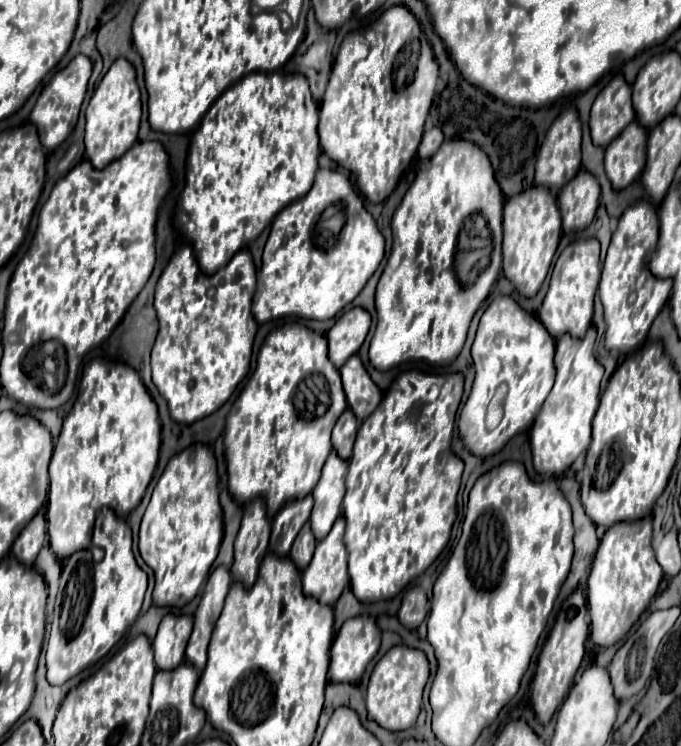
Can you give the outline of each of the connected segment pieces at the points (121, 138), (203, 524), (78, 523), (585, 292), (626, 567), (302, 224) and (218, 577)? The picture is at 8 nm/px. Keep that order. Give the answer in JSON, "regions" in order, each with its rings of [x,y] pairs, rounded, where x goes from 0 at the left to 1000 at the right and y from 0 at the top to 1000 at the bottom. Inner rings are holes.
{"regions":[[[[173,78],[147,107],[126,145],[123,193],[126,193],[126,212],[135,217],[138,225],[153,225],[164,214],[176,212],[203,188],[206,155],[209,155],[209,137],[200,110],[200,94],[185,78]]],[[[285,595],[244,622],[206,702],[203,735],[229,772],[229,812],[270,812],[291,796],[326,727],[326,697],[317,614],[305,598]]],[[[140,481],[123,491],[120,507],[115,515],[115,531],[94,563],[91,579],[79,598],[76,619],[70,633],[73,650],[68,676],[68,697],[73,735],[82,745],[94,748],[112,737],[132,732],[135,705],[141,686],[150,678],[164,681],[173,692],[191,689],[203,673],[209,670],[214,651],[223,643],[229,619],[232,619],[232,601],[235,601],[235,566],[232,566],[232,547],[220,531],[203,499],[188,488],[156,485]]],[[[875,319],[863,322],[843,322],[837,324],[825,340],[819,343],[811,373],[808,373],[808,389],[790,416],[793,432],[802,437],[802,442],[822,453],[828,445],[834,445],[843,453],[855,453],[860,442],[869,434],[869,418],[872,418],[872,394],[878,389],[881,375],[881,327]]],[[[957,694],[928,697],[925,702],[902,702],[881,724],[863,772],[863,812],[866,812],[866,855],[872,863],[896,866],[907,861],[963,799],[975,772],[957,737]]],[[[470,225],[464,231],[455,257],[443,268],[423,273],[399,298],[396,316],[388,330],[379,386],[370,405],[370,421],[382,434],[414,424],[482,429],[526,397],[526,391],[535,386],[540,373],[552,365],[561,346],[564,346],[564,319],[552,306],[549,292],[537,284],[532,268],[520,257],[511,236],[488,225]],[[488,273],[493,273],[496,282],[502,279],[502,290],[505,290],[502,303],[496,308],[490,308],[493,306],[490,290],[476,287]]],[[[317,759],[302,777],[297,804],[285,823],[285,845],[276,858],[276,869],[273,869],[276,887],[285,890],[285,895],[291,895],[291,898],[300,898],[300,893],[302,893],[302,871],[308,863],[308,853],[311,853],[314,836],[326,820],[329,802],[338,791],[338,783],[341,783],[341,772],[338,772],[335,761],[329,761],[329,759]]]]}

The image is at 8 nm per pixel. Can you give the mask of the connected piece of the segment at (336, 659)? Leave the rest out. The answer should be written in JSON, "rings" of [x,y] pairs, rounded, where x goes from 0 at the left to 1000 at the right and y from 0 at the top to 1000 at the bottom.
{"rings":[[[540,823],[514,828],[496,845],[485,871],[485,914],[523,917],[558,869],[558,845]]]}

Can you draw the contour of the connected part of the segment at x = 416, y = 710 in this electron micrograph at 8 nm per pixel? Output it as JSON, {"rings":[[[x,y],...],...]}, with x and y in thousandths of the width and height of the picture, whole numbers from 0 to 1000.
{"rings":[[[576,866],[549,893],[540,914],[540,928],[537,928],[537,949],[540,960],[552,965],[561,976],[567,979],[596,979],[608,973],[614,957],[617,957],[617,944],[620,944],[620,928],[623,920],[631,909],[631,887],[626,882],[623,871],[614,869],[599,869],[599,866]]]}

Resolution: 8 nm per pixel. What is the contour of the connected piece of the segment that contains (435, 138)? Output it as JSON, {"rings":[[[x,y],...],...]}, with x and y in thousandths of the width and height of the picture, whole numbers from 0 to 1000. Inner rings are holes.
{"rings":[[[631,172],[623,177],[620,182],[620,193],[614,196],[614,209],[623,214],[623,212],[631,212],[649,193],[652,188],[652,180],[646,172]]]}

